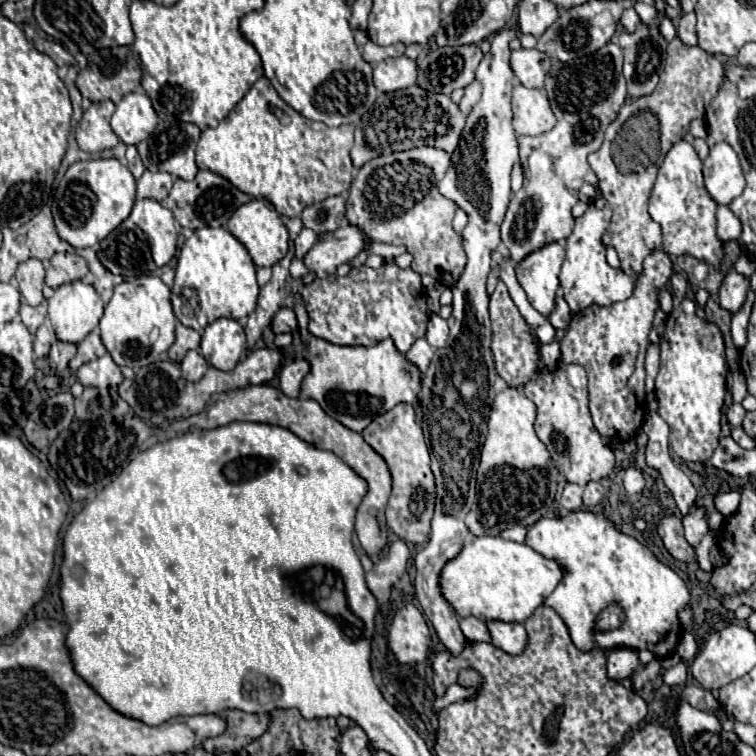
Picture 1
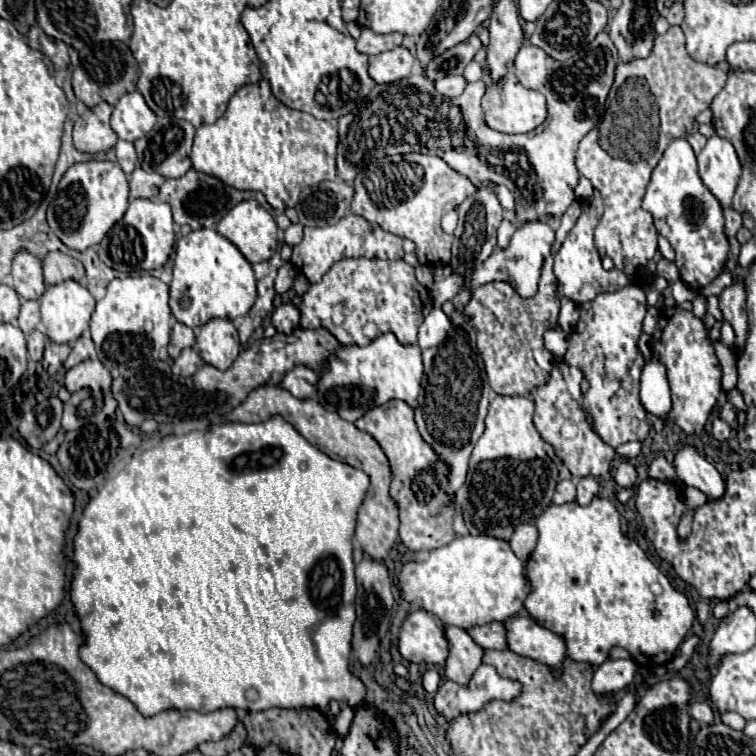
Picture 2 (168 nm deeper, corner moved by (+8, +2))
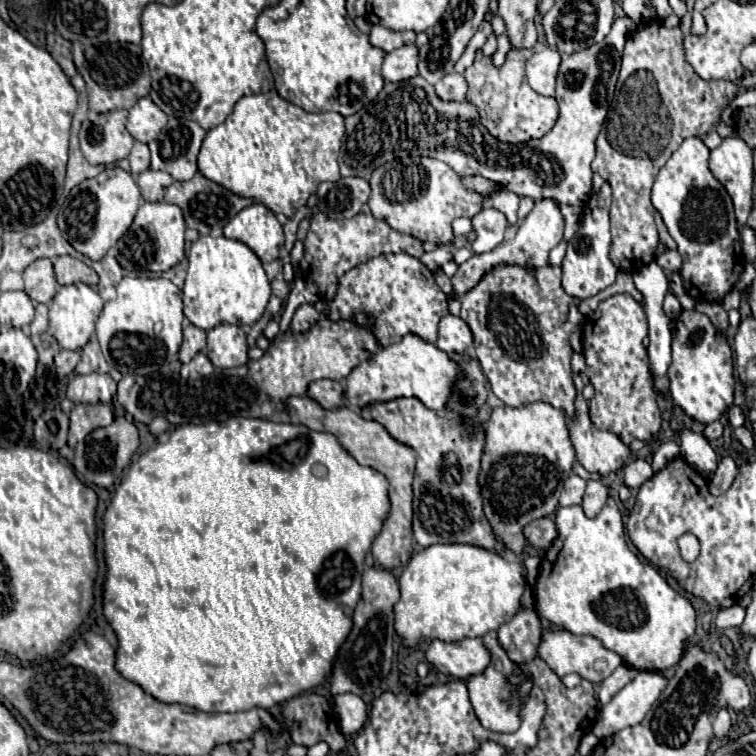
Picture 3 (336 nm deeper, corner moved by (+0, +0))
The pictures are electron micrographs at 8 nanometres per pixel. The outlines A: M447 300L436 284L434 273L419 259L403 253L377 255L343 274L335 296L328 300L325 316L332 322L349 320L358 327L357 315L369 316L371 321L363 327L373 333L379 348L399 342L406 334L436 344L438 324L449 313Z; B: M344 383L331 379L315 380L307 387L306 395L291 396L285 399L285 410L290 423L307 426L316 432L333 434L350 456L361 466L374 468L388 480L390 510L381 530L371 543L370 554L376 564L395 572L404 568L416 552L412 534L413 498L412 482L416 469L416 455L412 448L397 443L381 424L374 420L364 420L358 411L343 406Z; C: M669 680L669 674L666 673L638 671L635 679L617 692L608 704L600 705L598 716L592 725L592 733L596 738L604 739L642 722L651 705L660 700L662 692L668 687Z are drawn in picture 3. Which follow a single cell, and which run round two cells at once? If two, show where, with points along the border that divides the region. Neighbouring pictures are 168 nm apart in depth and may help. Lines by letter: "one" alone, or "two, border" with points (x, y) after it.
A: one
B: two, border (305, 395), (324, 408), (342, 406)
C: one

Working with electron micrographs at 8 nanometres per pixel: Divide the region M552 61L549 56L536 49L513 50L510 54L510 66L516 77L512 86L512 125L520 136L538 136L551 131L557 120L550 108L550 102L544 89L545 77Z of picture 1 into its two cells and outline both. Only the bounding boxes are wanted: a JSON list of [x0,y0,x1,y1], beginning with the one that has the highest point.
[[510,49,552,88],[512,80,557,136]]

